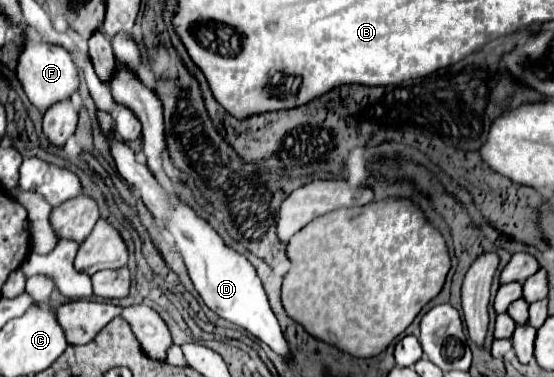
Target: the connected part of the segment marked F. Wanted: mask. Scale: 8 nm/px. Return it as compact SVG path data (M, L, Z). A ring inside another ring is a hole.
M27 34L27 36L29 38L27 38L25 48L21 52L21 60L19 60L19 66L17 66L17 76L19 76L19 82L21 82L23 92L29 98L29 102L37 110L45 112L49 106L53 106L57 102L63 102L63 100L69 100L79 90L79 72L77 72L77 68L75 68L67 50L63 50L59 46L45 44L45 42L39 42L31 34Z

